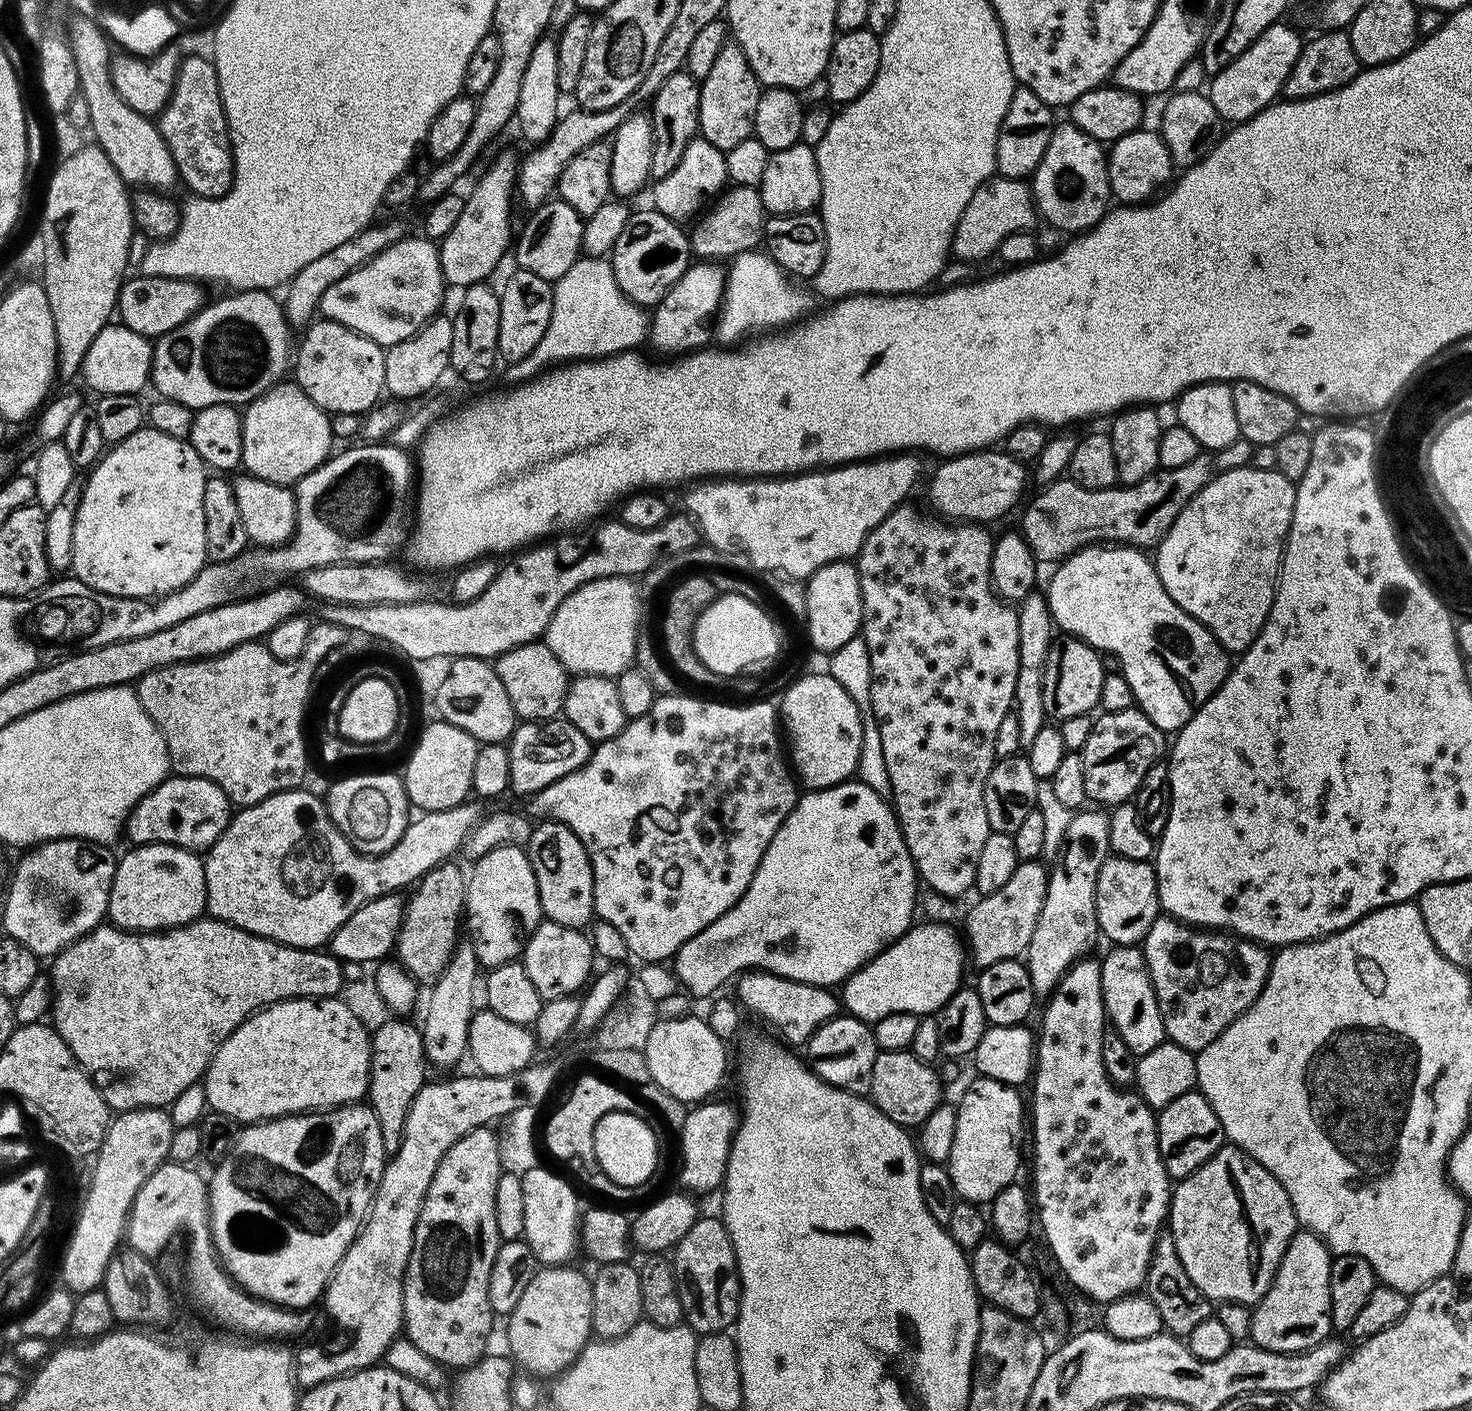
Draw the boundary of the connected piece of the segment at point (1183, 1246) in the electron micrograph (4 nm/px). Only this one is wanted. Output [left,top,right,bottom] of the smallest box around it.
[1167,1146,1298,1306]

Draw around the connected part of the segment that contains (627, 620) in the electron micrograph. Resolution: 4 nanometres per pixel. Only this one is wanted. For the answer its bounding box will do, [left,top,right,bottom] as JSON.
[542,576,640,676]

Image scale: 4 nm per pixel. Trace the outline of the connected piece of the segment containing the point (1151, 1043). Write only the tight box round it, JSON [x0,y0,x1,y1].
[1100,944,1166,1058]

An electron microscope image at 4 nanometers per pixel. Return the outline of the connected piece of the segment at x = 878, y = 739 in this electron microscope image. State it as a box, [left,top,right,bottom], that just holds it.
[827,638,892,798]

